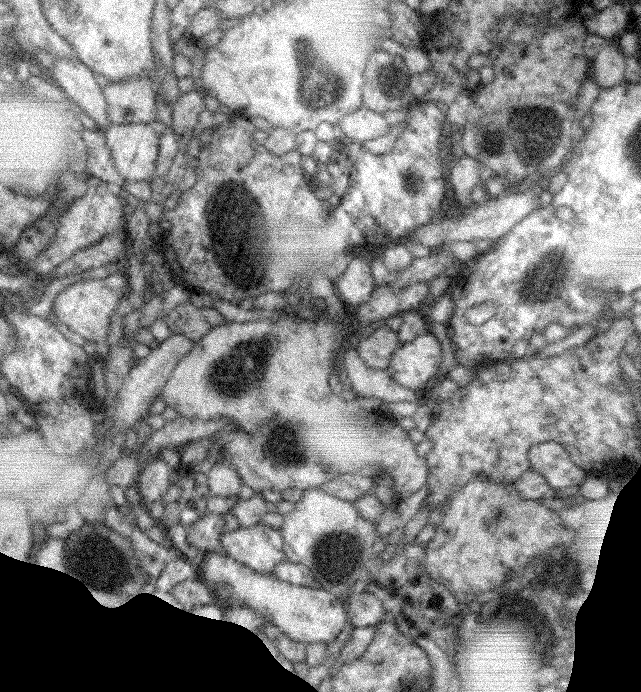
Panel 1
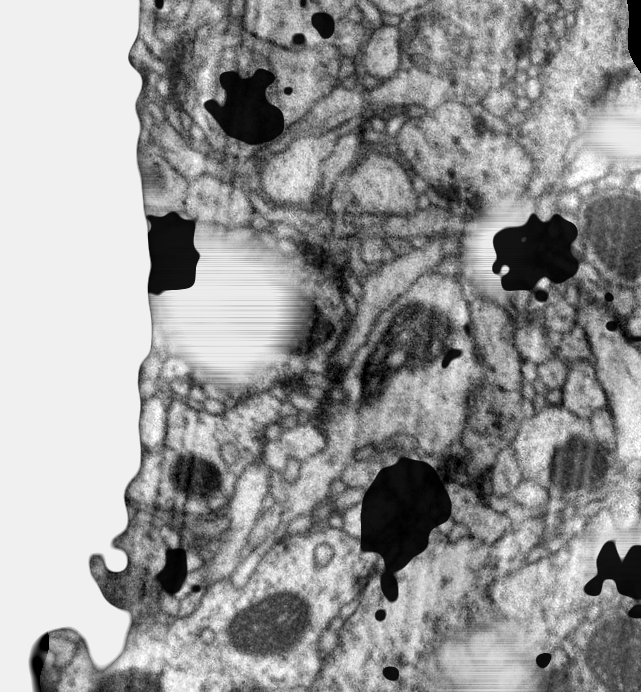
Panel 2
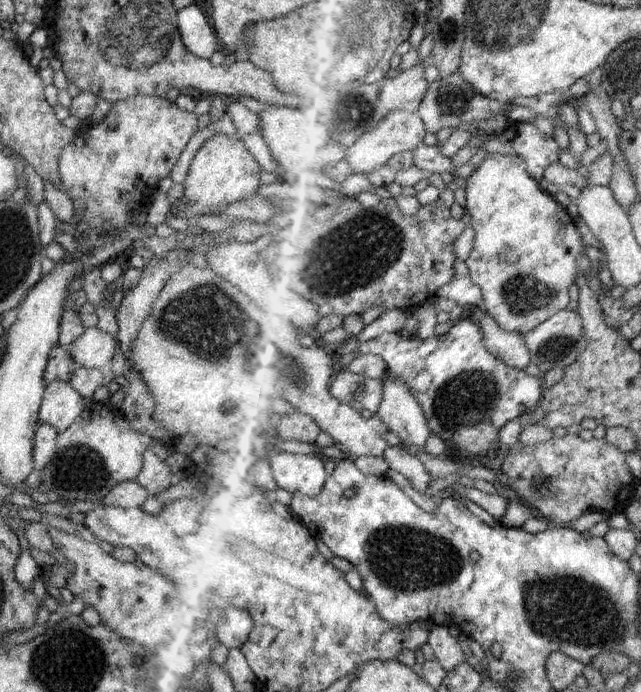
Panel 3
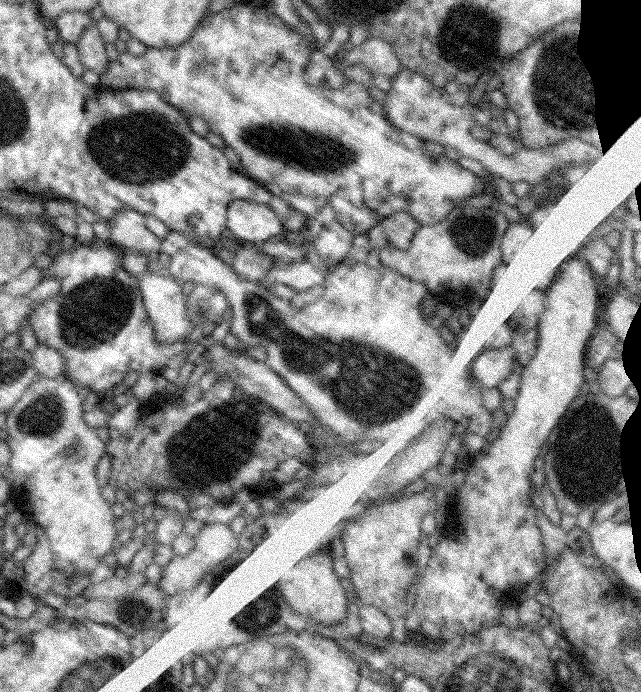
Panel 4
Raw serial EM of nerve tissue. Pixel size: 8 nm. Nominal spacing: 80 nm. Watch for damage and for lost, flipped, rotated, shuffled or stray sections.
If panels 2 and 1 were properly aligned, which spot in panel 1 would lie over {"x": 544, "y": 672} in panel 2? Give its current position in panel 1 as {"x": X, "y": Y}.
{"x": 547, "y": 557}

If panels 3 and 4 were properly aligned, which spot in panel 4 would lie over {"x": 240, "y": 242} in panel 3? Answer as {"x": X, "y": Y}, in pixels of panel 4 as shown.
{"x": 336, "y": 472}

